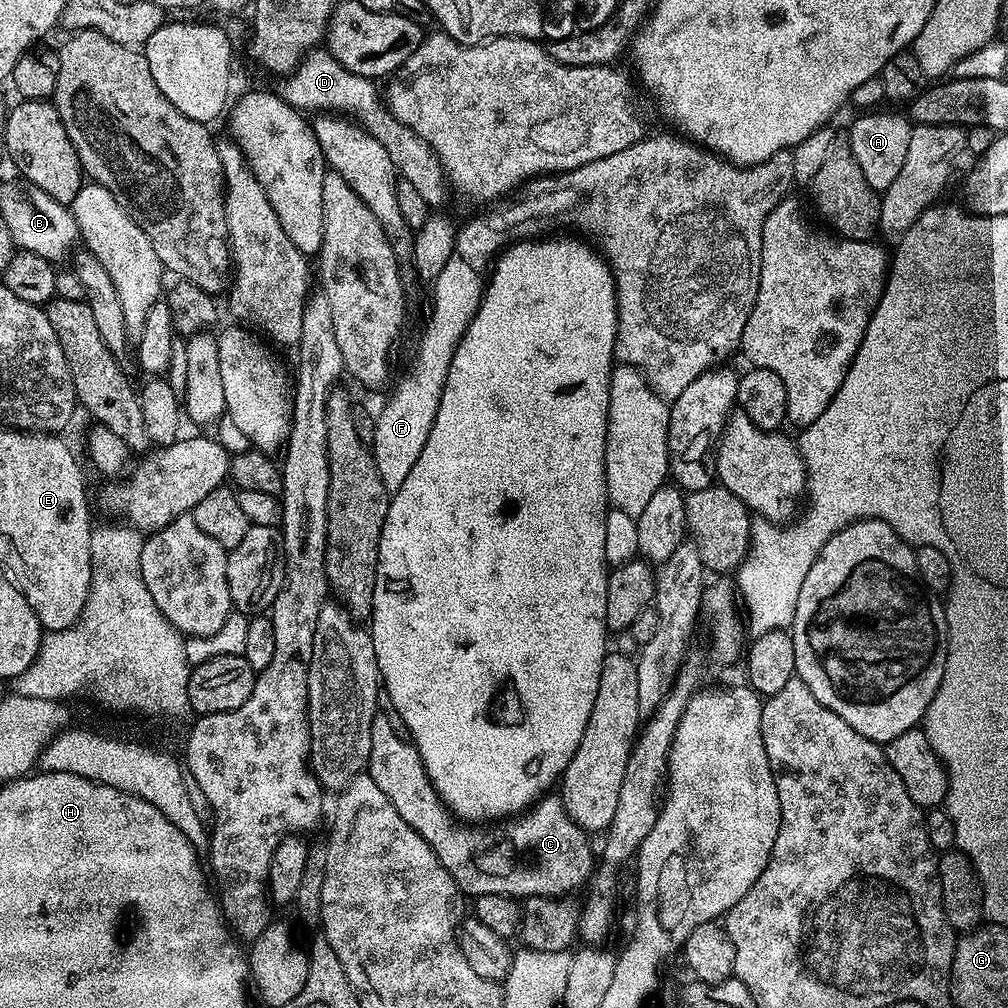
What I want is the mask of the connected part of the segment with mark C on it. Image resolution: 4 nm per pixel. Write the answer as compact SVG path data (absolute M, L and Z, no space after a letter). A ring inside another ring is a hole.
M377 714L372 719L370 758L366 774L374 778L378 790L382 790L386 798L390 798L394 810L402 814L406 826L413 828L426 842L426 846L434 850L438 862L446 866L450 878L454 878L454 882L465 897L475 898L480 895L498 894L513 898L530 896L564 898L568 896L567 892L576 892L584 883L587 885L593 879L592 844L588 841L591 840L589 833L579 828L570 818L559 795L545 794L523 814L497 819L493 823L496 824L493 828L487 828L488 824L484 822L458 823L452 808L445 804L444 799L436 792L415 744L398 738L382 714Z

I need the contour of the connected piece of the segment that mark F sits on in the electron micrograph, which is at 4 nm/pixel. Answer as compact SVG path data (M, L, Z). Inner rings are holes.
M454 254L438 278L430 284L430 290L432 313L420 338L416 365L409 370L408 380L401 382L396 393L385 402L384 409L380 413L377 411L374 416L376 429L370 447L382 486L386 486L389 494L399 490L396 484L401 487L400 480L406 482L406 474L410 474L414 462L418 462L418 454L422 454L422 446L426 446L426 438L430 438L430 426L434 426L434 418L438 414L454 350L478 310L484 284L481 273L465 262L463 256Z

